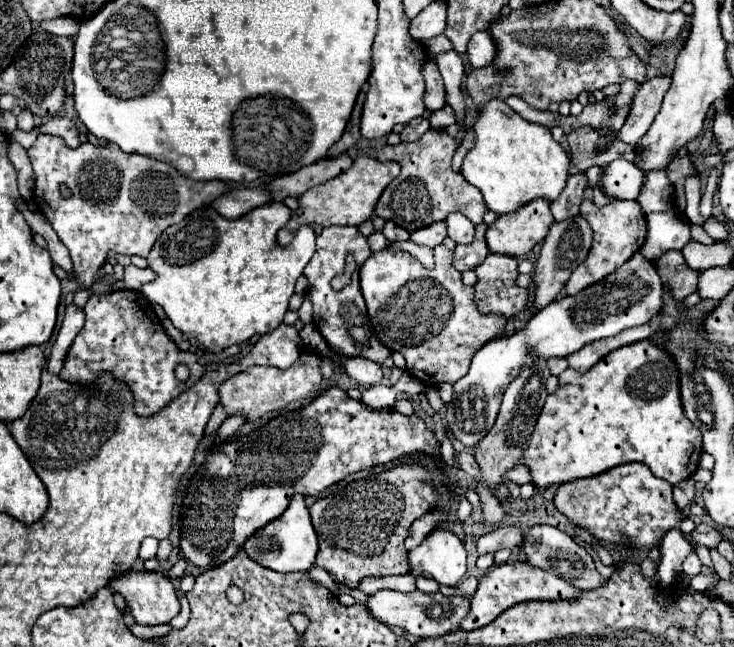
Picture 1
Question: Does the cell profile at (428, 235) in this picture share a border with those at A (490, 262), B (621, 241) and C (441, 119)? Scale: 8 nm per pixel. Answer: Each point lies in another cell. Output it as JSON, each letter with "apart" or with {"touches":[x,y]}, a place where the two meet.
{"A":"apart","B":"apart","C":"apart"}

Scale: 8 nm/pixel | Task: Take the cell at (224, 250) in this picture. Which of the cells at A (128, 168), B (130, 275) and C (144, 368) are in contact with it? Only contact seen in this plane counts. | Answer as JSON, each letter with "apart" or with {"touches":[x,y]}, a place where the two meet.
{"A":{"touches":[175,223]},"B":{"touches":[152,280]},"C":{"touches":[145,297]}}

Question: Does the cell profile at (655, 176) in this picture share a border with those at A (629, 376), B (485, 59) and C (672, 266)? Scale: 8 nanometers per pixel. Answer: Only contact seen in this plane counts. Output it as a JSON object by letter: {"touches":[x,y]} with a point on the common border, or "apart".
{"A":"apart","B":"apart","C":"apart"}

